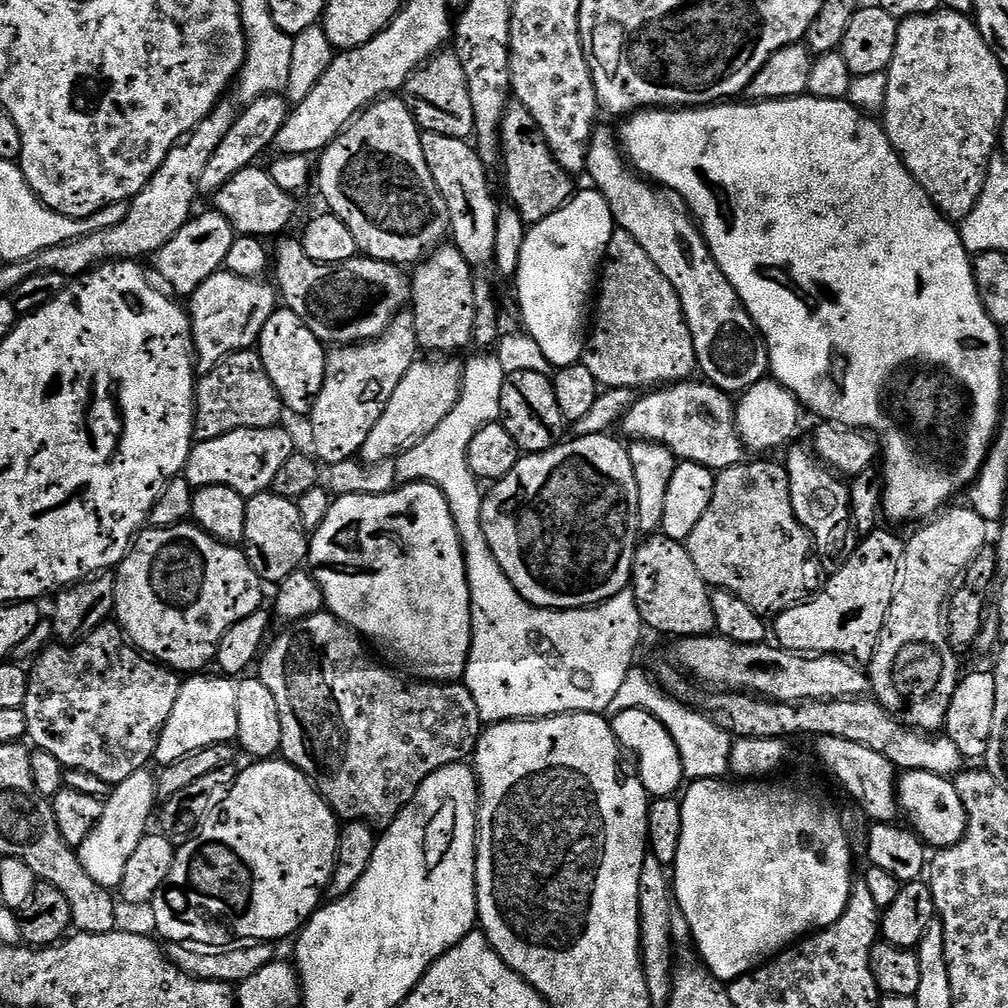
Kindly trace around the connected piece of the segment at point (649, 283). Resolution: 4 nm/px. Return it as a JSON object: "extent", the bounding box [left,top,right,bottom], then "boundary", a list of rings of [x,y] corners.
{"extent":[582,230,697,390],"boundary":[[[616,230],[610,238],[608,254],[604,258],[602,271],[598,277],[594,323],[586,340],[582,362],[588,367],[590,374],[594,374],[597,385],[605,389],[648,390],[653,386],[668,386],[673,382],[687,381],[691,377],[688,375],[697,371],[694,342],[688,323],[684,321],[680,295],[674,290],[674,286],[670,286],[670,282],[666,282],[662,270],[658,270],[658,266],[650,262],[650,254],[646,254],[642,246],[638,246],[638,242],[629,232]]]}

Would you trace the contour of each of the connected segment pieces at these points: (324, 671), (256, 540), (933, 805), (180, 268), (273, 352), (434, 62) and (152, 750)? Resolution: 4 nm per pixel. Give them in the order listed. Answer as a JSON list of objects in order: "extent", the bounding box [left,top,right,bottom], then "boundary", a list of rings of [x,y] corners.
[{"extent":[258,610,482,826],"boundary":[[[321,610],[305,616],[303,620],[295,621],[276,641],[267,645],[262,659],[259,661],[258,679],[266,682],[270,690],[274,690],[274,698],[278,702],[278,714],[282,714],[282,746],[280,752],[283,759],[293,764],[296,769],[303,772],[316,786],[317,792],[323,796],[324,801],[332,807],[341,821],[351,822],[362,820],[373,826],[383,825],[390,822],[399,814],[406,798],[411,797],[417,783],[424,779],[429,772],[437,772],[451,764],[467,761],[476,751],[476,742],[482,731],[482,721],[478,714],[478,706],[470,694],[460,682],[421,682],[419,679],[407,680],[388,668],[383,668],[370,653],[367,652],[365,641],[357,633],[353,632],[348,625],[336,619],[331,612]]]},{"extent":[243,490,310,586],"boundary":[[[271,490],[247,497],[247,501],[243,551],[265,585],[279,586],[295,572],[301,571],[302,565],[308,559],[310,532],[309,529],[304,529],[301,505],[295,500],[282,498]]]},{"extent":[896,772,968,850],"boundary":[[[904,772],[899,777],[896,795],[899,811],[908,815],[907,823],[925,845],[932,847],[933,844],[933,849],[943,850],[964,838],[968,829],[966,806],[962,806],[962,798],[958,798],[958,790],[949,777],[929,772]]]},{"extent":[154,210,237,298],"boundary":[[[209,210],[209,212],[202,213],[201,216],[193,215],[178,230],[176,236],[166,242],[162,246],[162,250],[156,252],[154,263],[156,263],[157,270],[160,271],[161,278],[169,284],[167,287],[177,297],[191,298],[194,290],[198,290],[198,286],[202,286],[202,282],[206,282],[206,278],[210,278],[227,265],[230,246],[234,246],[237,235],[221,212]]]},{"extent":[258,307,328,413],"boundary":[[[281,307],[273,312],[260,335],[258,351],[266,366],[266,374],[284,402],[285,409],[291,412],[311,413],[316,405],[318,394],[324,385],[324,375],[328,365],[325,345],[304,325],[302,318],[288,308]]]},{"extent":[406,51,478,140],"boundary":[[[441,51],[427,64],[417,68],[408,79],[406,92],[417,100],[417,104],[411,105],[412,114],[424,132],[446,134],[459,140],[468,140],[471,137],[471,132],[476,128],[478,110],[470,102],[470,90],[466,86],[466,70],[455,51]]]},{"extent":[23,622,182,786],"boundary":[[[112,622],[101,624],[85,640],[79,641],[71,646],[65,646],[60,642],[53,643],[51,646],[45,648],[39,656],[35,657],[33,664],[36,665],[30,668],[28,693],[26,694],[26,702],[24,703],[23,710],[24,717],[28,723],[27,739],[29,741],[33,740],[34,743],[32,744],[37,749],[48,751],[65,769],[75,770],[77,772],[89,772],[98,778],[102,778],[102,782],[106,782],[110,786],[120,784],[126,778],[130,778],[130,774],[145,771],[149,767],[148,763],[150,765],[153,763],[156,755],[156,743],[160,737],[160,732],[166,726],[166,722],[178,702],[178,694],[180,693],[182,680],[173,669],[145,656],[139,648],[126,642],[125,633]]]}]

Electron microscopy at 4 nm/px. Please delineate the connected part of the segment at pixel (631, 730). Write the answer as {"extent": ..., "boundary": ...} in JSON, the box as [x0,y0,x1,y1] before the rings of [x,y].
{"extent":[611,708,686,797],"boundary":[[[627,708],[615,713],[611,725],[616,731],[616,738],[620,742],[621,749],[625,753],[633,752],[636,755],[636,760],[640,763],[638,779],[640,785],[648,791],[649,797],[675,797],[686,780],[683,760],[669,725],[665,721],[663,724],[654,713],[655,711],[646,708]]]}

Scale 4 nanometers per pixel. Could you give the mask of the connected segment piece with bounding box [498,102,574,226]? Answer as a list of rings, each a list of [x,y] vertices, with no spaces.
[[[518,102],[504,116],[498,125],[499,143],[504,143],[504,180],[508,183],[508,196],[511,207],[524,219],[525,225],[531,226],[550,218],[574,195],[573,177],[556,161],[540,129],[536,127],[530,110]]]

